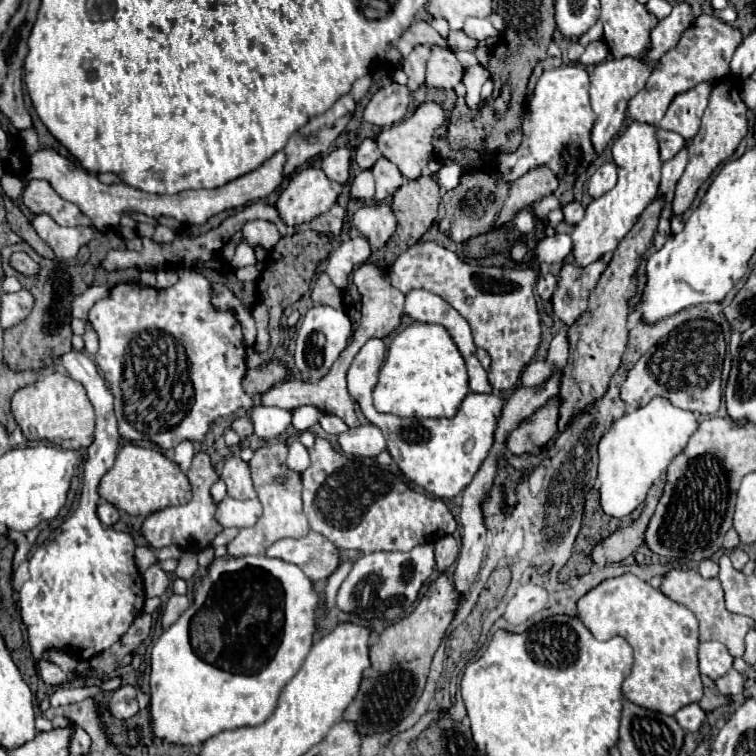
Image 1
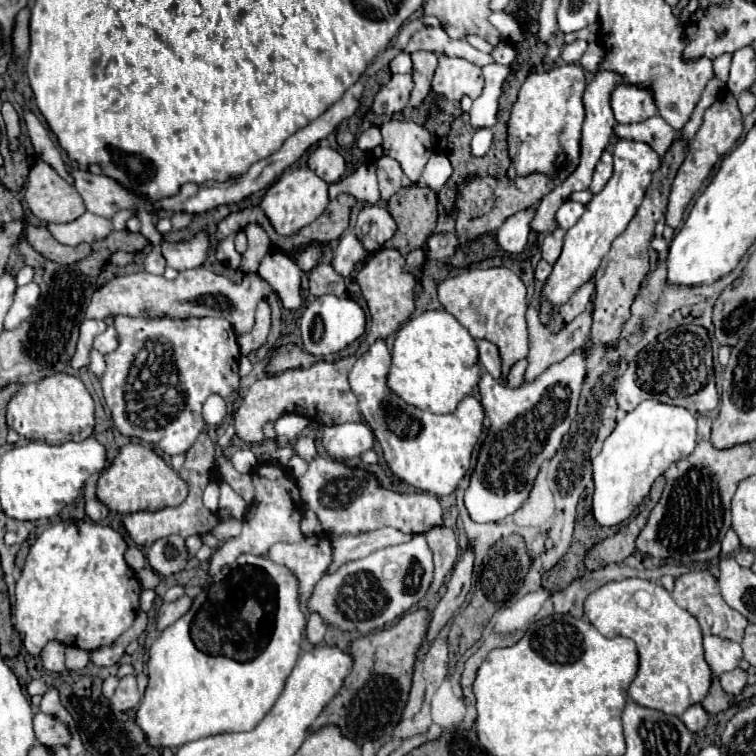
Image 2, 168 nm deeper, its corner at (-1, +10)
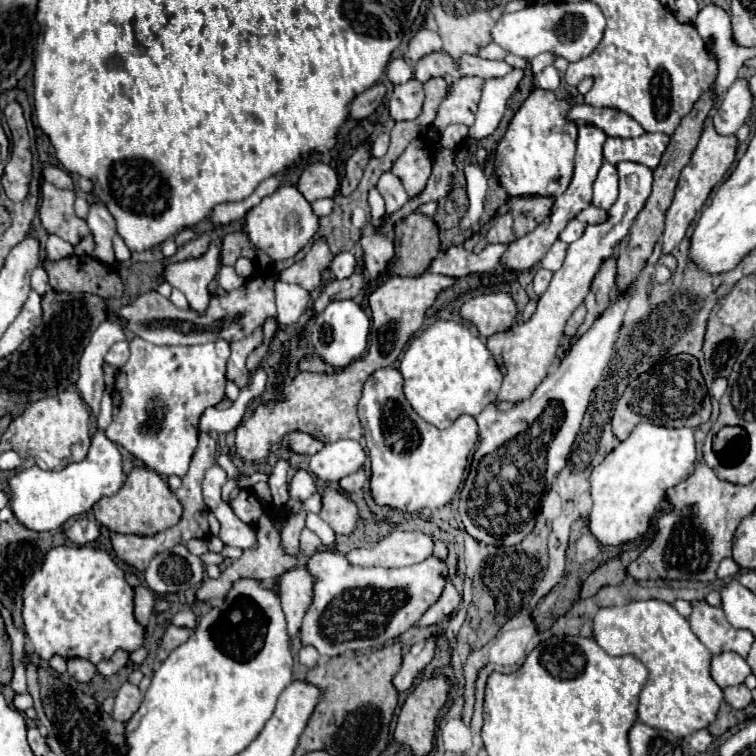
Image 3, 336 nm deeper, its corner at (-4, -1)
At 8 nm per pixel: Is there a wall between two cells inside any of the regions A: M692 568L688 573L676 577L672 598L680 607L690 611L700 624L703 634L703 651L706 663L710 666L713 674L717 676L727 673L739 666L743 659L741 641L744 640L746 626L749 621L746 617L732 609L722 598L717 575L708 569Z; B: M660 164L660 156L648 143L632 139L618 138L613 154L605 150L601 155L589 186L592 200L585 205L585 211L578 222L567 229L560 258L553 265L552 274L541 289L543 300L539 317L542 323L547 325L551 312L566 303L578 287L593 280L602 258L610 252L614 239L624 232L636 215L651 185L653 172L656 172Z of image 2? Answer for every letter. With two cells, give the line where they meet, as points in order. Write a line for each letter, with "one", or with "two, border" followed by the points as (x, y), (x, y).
A: two, border (703, 634), (717, 634), (740, 644)
B: two, border (613, 154), (612, 174), (605, 185), (593, 194)

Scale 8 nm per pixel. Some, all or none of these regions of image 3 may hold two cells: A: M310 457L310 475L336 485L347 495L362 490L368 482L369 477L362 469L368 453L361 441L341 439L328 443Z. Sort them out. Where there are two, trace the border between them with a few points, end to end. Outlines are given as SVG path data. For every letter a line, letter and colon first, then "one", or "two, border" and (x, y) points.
A: two, border (361, 469), (343, 476), (336, 483), (336, 486)

